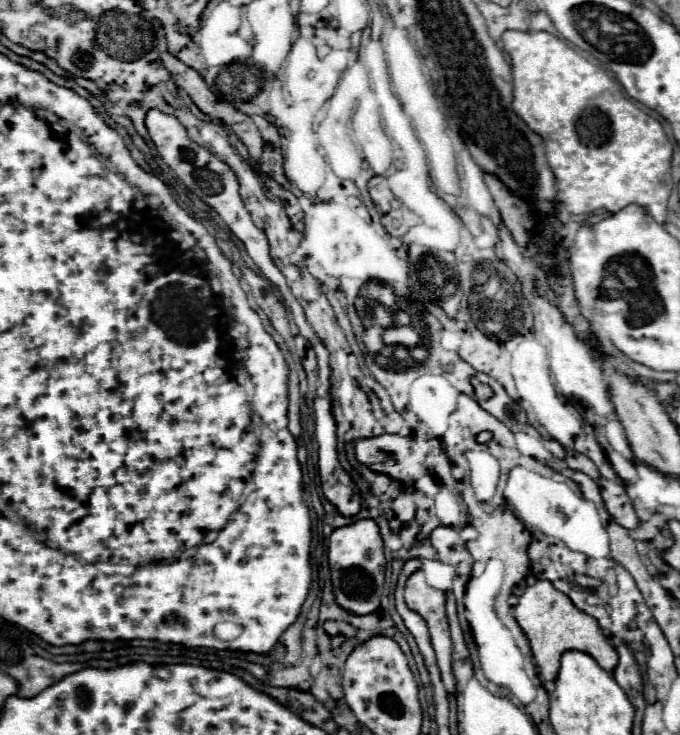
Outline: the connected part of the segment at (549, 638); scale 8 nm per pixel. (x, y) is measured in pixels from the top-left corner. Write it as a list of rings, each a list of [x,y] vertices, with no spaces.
[[[537,581],[523,591],[523,595],[519,597],[519,603],[515,605],[515,619],[529,639],[533,661],[539,669],[541,681],[553,681],[557,677],[557,671],[559,671],[557,649],[559,649],[559,657],[569,649],[583,651],[593,659],[597,659],[597,663],[605,671],[613,671],[617,665],[617,659],[619,659],[617,651],[607,641],[597,621],[591,615],[579,611],[573,605],[573,601],[565,593],[557,591],[549,581]]]

